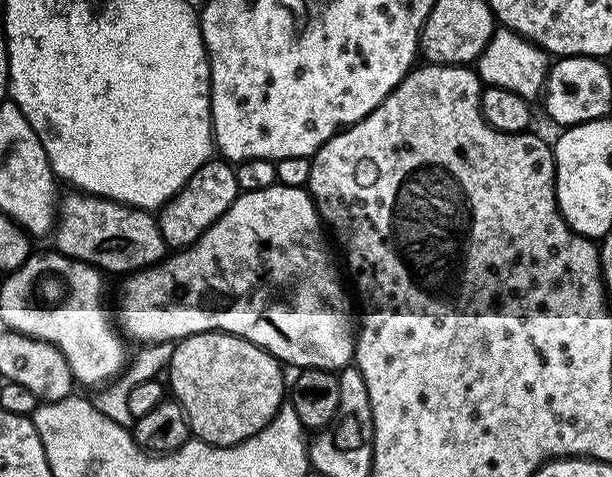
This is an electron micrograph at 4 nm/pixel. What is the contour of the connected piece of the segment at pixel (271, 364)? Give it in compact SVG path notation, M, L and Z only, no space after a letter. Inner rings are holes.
M206 331L190 335L188 339L180 339L175 343L175 352L169 366L169 391L185 409L194 438L218 447L228 447L245 441L261 429L265 429L265 425L269 425L269 421L273 421L280 407L284 406L285 383L283 387L282 370L284 371L284 368L278 359L247 339L224 331Z

